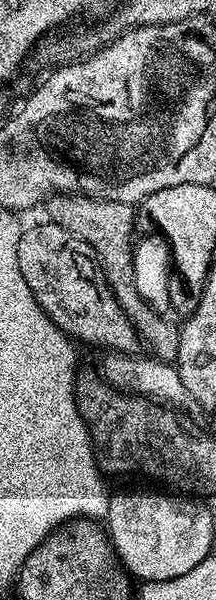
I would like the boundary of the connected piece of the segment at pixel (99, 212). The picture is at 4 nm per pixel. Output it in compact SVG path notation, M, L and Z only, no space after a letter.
M75 196L70 201L54 201L49 218L50 221L57 223L61 228L65 228L65 232L77 236L77 240L81 240L89 247L95 261L99 263L99 268L103 272L103 278L113 292L117 304L123 309L125 316L133 324L135 331L138 332L140 343L145 347L145 350L147 346L146 353L152 358L158 358L160 362L174 363L177 356L177 348L179 347L179 331L176 323L166 322L167 318L164 315L152 311L143 302L137 292L137 288L134 286L133 239L131 240L131 233L135 230L135 210L136 207L128 201L109 202L106 200L92 200L86 196Z

